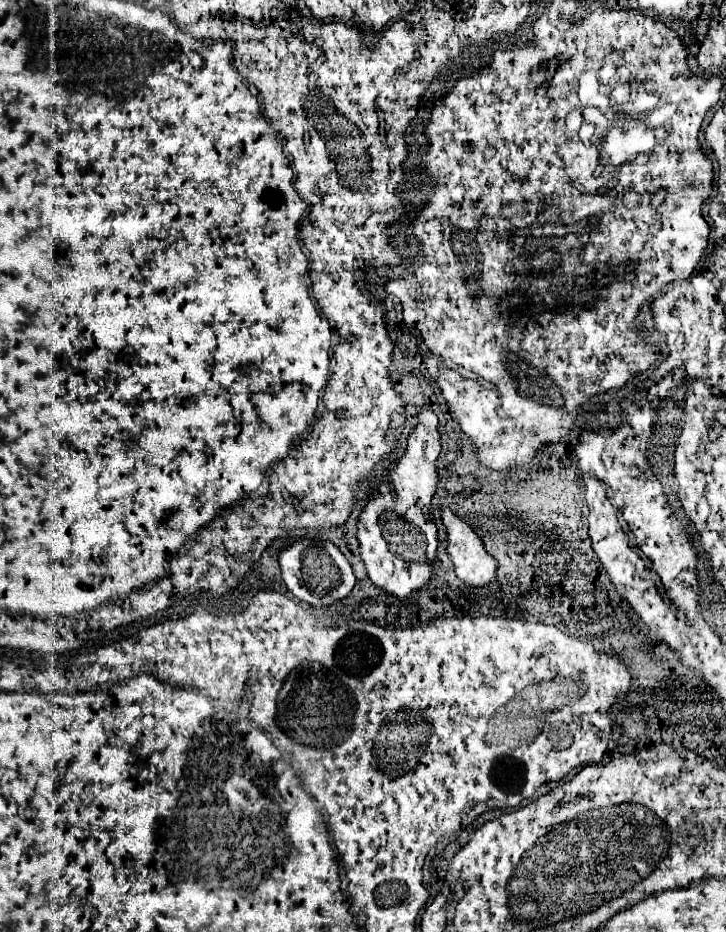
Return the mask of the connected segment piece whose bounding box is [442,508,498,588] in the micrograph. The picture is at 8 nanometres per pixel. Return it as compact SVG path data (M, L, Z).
M442 510L442 522L448 532L448 556L454 562L456 576L472 588L488 586L498 572L498 562L490 556L476 532L452 510Z

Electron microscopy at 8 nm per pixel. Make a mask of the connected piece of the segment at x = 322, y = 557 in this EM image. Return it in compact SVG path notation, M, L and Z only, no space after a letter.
M306 538L294 542L280 554L280 568L288 592L314 608L332 606L334 602L344 600L356 584L356 576L352 572L350 562L332 542L316 542L314 548L310 548L310 540Z

